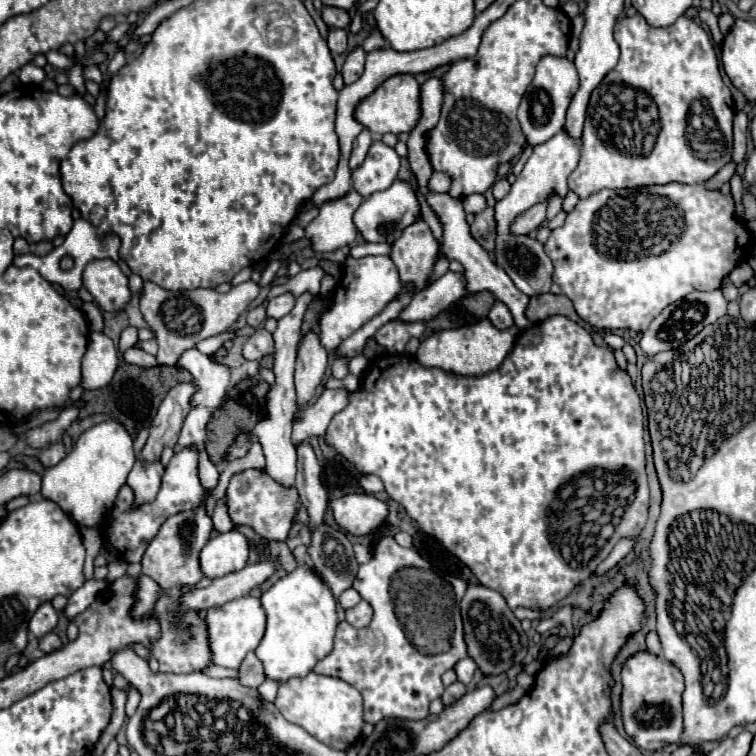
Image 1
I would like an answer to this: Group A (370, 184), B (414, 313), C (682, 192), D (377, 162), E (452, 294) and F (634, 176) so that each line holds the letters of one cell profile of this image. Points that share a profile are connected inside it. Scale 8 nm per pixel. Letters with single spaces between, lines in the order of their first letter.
A D
B E
C
F

